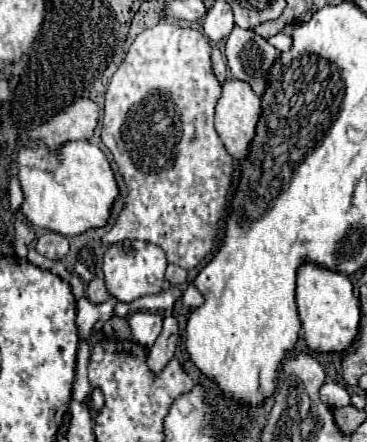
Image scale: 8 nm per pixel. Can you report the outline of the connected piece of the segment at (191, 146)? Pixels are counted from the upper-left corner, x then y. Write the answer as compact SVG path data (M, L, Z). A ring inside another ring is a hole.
M160 21L134 39L114 73L104 103L102 143L112 151L130 193L114 229L102 237L102 243L114 245L124 239L150 241L166 251L168 263L182 269L198 267L212 251L218 223L236 181L236 161L226 153L214 127L214 109L222 87L212 73L210 49L208 37L198 29Z

